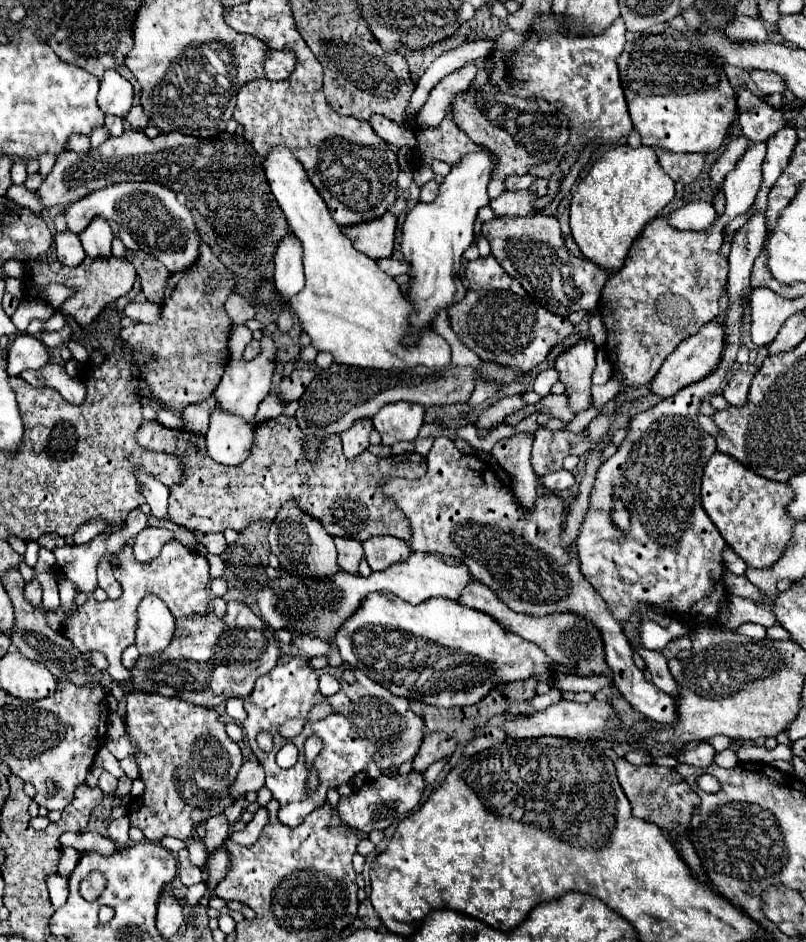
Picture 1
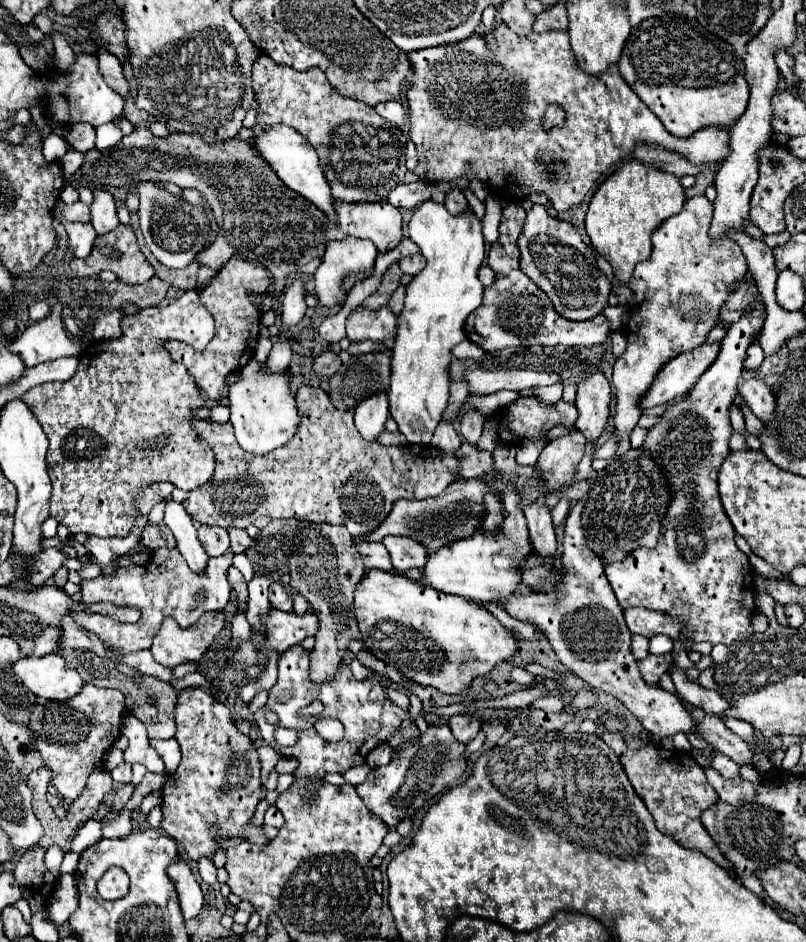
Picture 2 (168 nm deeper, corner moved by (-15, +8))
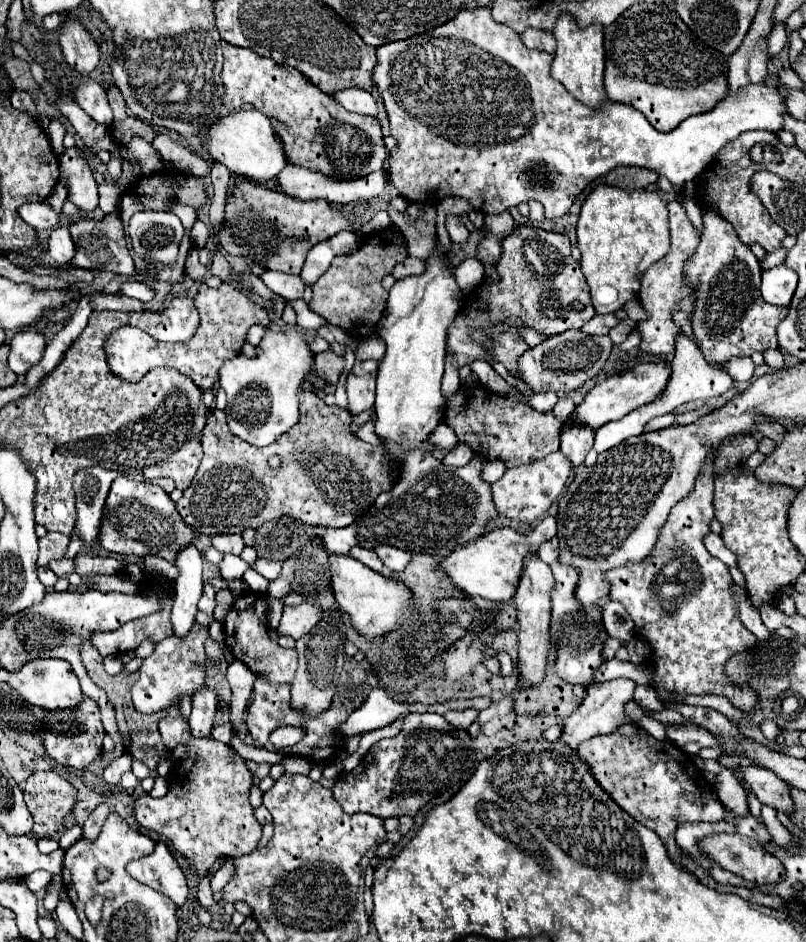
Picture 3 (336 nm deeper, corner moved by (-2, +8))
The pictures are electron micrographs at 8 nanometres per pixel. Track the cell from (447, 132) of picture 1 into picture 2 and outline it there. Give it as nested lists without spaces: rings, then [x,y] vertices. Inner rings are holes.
[[[499,23],[495,27],[495,39],[497,39],[497,45],[499,45],[499,53],[497,55],[489,55],[487,47],[485,47],[485,41],[483,41],[483,35],[471,35],[469,39],[461,41],[461,43],[451,43],[451,45],[441,45],[441,47],[429,47],[429,49],[419,49],[419,51],[413,51],[409,53],[409,61],[415,69],[415,77],[411,79],[411,85],[407,87],[407,99],[409,99],[409,119],[411,119],[411,125],[409,125],[409,131],[411,131],[411,141],[415,143],[417,147],[417,153],[419,153],[419,165],[415,169],[415,175],[421,177],[421,179],[427,179],[427,181],[453,181],[457,177],[463,177],[465,169],[463,169],[463,163],[469,161],[475,175],[487,183],[487,187],[491,191],[495,191],[495,185],[501,183],[503,189],[507,191],[507,195],[511,195],[513,199],[523,199],[527,197],[529,193],[537,191],[537,193],[545,193],[551,201],[553,201],[553,207],[561,213],[561,211],[567,211],[569,207],[577,205],[583,201],[583,197],[587,195],[587,191],[595,185],[595,181],[617,161],[621,161],[625,155],[629,155],[635,145],[639,141],[649,141],[649,143],[659,143],[661,147],[665,149],[673,149],[681,155],[685,155],[687,159],[691,159],[693,163],[699,163],[699,165],[705,165],[705,163],[721,163],[727,153],[729,153],[729,131],[727,129],[719,129],[719,127],[707,127],[707,129],[701,129],[699,133],[687,137],[687,139],[679,139],[679,137],[673,137],[669,131],[665,131],[663,123],[649,111],[647,105],[641,103],[641,99],[635,95],[635,91],[627,85],[627,81],[623,81],[623,77],[619,75],[619,65],[613,63],[609,65],[601,75],[587,75],[583,69],[579,69],[577,65],[577,59],[575,59],[575,53],[571,51],[571,45],[569,45],[569,33],[567,31],[547,31],[547,33],[529,33],[529,35],[517,35],[513,33],[505,23]],[[549,103],[557,103],[565,109],[567,113],[567,121],[563,127],[555,127],[551,131],[545,131],[541,127],[541,121],[543,121],[543,111]]]

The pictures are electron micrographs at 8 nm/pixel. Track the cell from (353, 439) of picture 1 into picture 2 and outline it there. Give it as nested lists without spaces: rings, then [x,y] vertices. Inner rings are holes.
[[[379,393],[361,401],[355,409],[355,427],[359,429],[365,441],[377,441],[377,437],[385,431],[385,421],[389,417],[387,395]]]

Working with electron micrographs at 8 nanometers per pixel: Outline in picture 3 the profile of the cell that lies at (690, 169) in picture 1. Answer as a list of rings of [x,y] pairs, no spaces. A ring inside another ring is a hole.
[[[616,167],[604,179],[606,185],[614,185],[618,189],[644,189],[658,179],[658,173],[640,169],[640,167]]]

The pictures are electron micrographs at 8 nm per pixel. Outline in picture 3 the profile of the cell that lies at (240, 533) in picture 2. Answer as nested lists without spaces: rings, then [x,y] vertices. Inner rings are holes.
[[[214,535],[212,545],[220,553],[232,553],[232,555],[240,555],[242,549],[244,549],[242,535]]]

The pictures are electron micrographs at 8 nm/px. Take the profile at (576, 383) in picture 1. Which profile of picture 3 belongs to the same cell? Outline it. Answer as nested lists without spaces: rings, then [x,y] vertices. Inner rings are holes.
[[[566,425],[560,435],[560,449],[570,459],[572,467],[584,465],[586,453],[592,449],[592,443],[594,443],[594,431],[588,427]]]

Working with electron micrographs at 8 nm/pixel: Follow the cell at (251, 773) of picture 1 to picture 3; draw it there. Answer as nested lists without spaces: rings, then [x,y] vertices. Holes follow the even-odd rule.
[[[288,755],[282,763],[286,767],[286,773],[302,773],[302,775],[308,775],[310,773],[310,767],[312,767],[312,761],[310,759],[296,757],[296,755]]]

